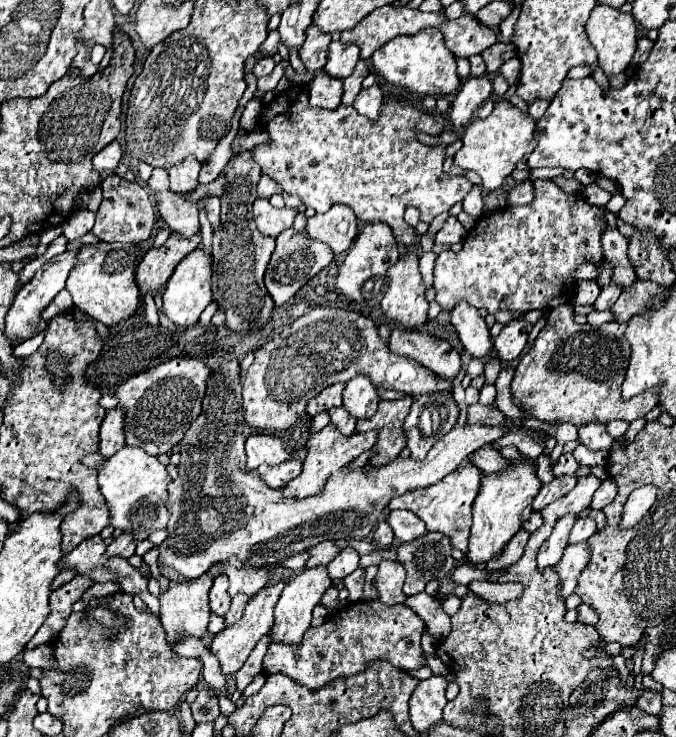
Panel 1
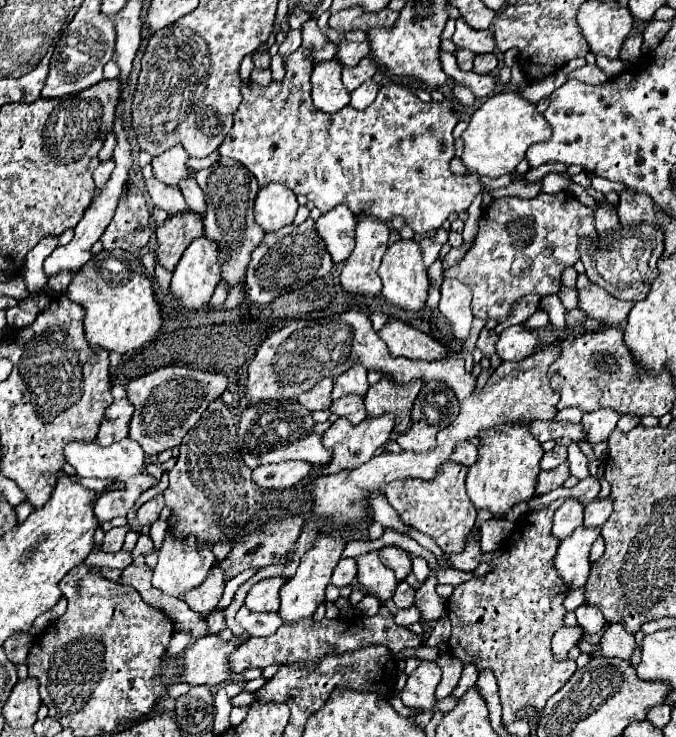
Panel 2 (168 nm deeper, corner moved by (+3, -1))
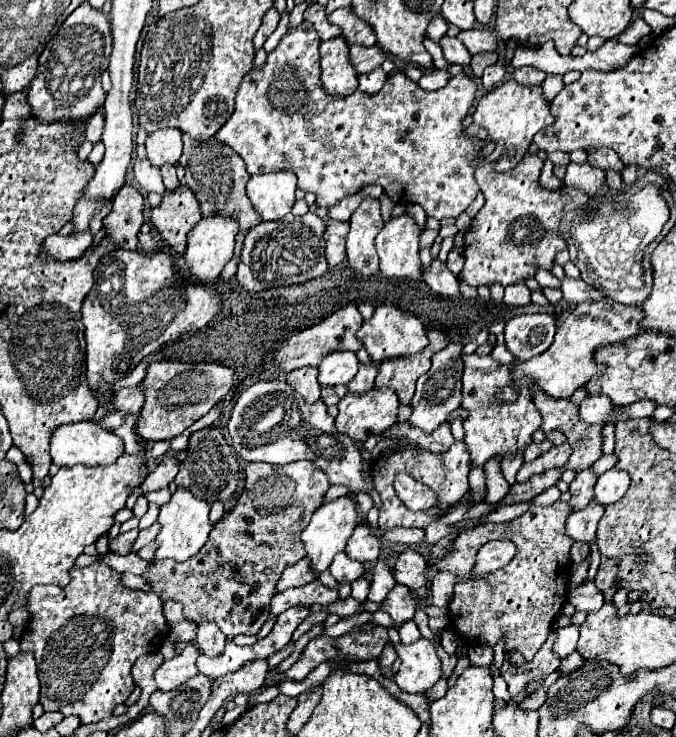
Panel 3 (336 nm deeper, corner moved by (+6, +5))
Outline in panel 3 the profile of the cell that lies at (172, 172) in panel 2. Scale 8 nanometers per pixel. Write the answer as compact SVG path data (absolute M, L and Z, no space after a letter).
M162 128L146 138L148 160L152 166L162 168L164 164L176 164L182 154L182 132L174 128Z

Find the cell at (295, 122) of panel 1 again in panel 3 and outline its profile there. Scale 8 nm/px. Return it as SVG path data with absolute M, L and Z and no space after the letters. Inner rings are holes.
M302 22L298 28L286 32L286 36L280 40L280 44L276 46L274 52L268 54L268 60L262 68L254 68L246 74L246 78L242 78L238 94L236 94L236 110L230 116L230 120L222 126L222 130L218 130L216 140L222 144L228 144L244 162L246 162L246 170L250 174L264 174L264 172L278 172L278 170L288 170L294 172L298 176L298 188L304 192L314 192L316 194L316 204L318 206L326 206L326 208L334 208L342 198L346 198L348 194L354 194L358 190L362 190L368 184L380 184L384 188L384 194L396 202L396 204L420 204L424 208L424 212L430 218L442 220L442 218L456 218L458 214L462 214L472 200L478 194L478 182L474 178L474 170L476 166L472 164L472 158L476 158L476 150L482 148L480 142L470 140L464 130L462 130L462 118L468 114L474 98L476 98L476 84L466 76L466 74L458 74L454 78L448 80L448 84L436 92L426 92L422 90L416 82L412 82L406 74L396 72L390 74L384 88L378 94L362 94L360 90L356 90L354 94L346 96L346 98L338 98L338 96L330 96L320 88L320 54L318 54L318 46L320 46L320 38L316 34L316 30ZM278 74L290 74L290 78L294 78L294 82L298 82L298 86L302 86L302 102L298 102L298 106L290 106L290 110L282 110L282 106L274 106L274 102L270 102L270 90L274 90L274 82L278 82Z

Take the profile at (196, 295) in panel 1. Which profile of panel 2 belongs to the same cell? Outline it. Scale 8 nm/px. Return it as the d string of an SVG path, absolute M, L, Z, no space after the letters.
M201 236L187 246L171 280L171 292L187 310L199 310L211 300L221 280L219 262L217 244L213 244L213 240Z

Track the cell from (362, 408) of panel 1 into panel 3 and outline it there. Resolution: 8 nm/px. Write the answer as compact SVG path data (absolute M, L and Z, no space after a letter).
M334 352L326 356L324 362L320 362L318 370L318 382L322 386L336 386L336 384L348 384L354 374L358 372L358 358L354 352Z

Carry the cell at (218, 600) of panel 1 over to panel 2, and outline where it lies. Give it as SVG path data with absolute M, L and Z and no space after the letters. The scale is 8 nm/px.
M215 612L207 618L207 634L209 636L217 636L221 630L225 630L225 618L223 618L223 612Z

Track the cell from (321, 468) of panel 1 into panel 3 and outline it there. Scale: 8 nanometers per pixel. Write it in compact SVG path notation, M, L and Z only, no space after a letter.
M370 390L364 396L346 394L338 402L336 430L364 444L370 436L380 436L396 422L398 396L394 390Z

